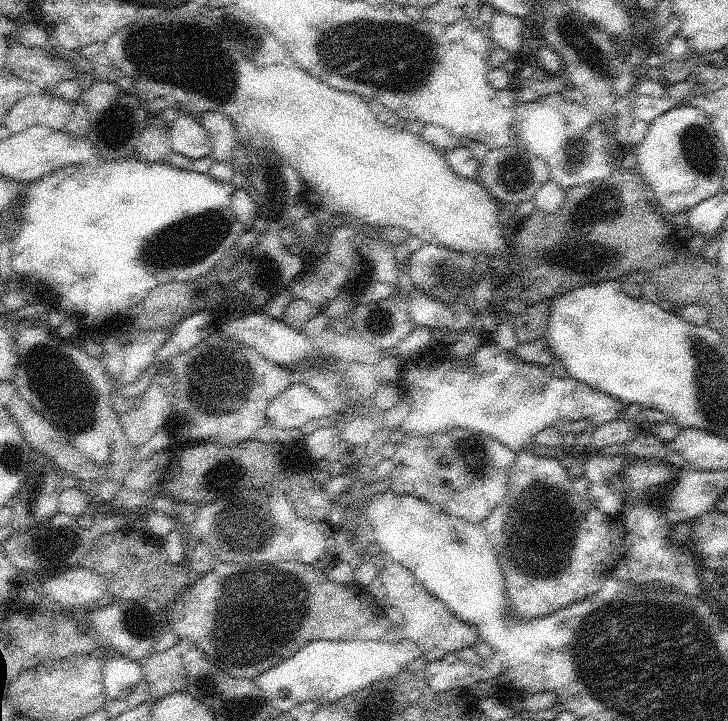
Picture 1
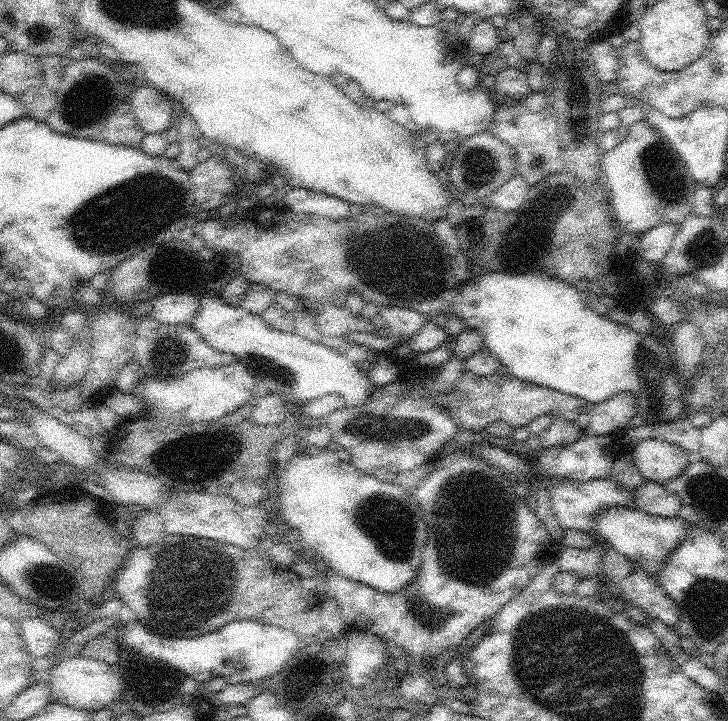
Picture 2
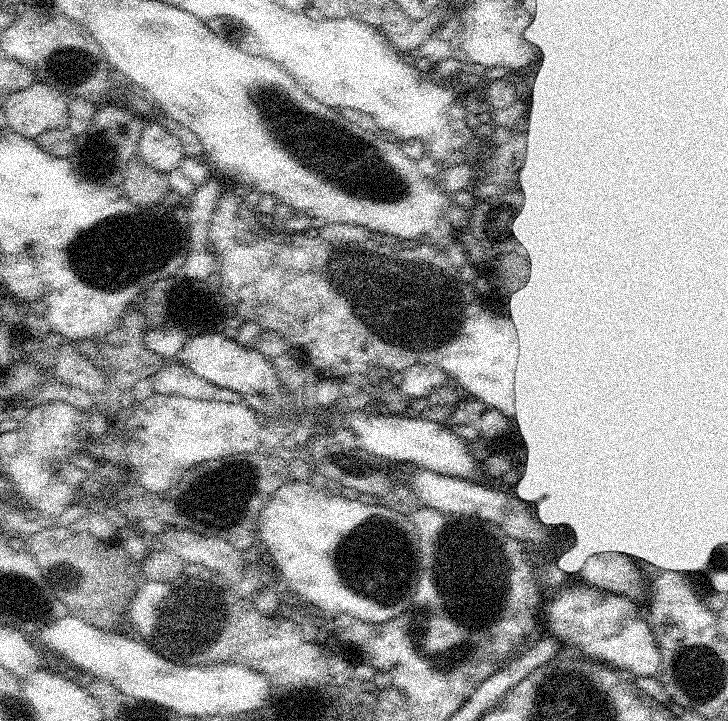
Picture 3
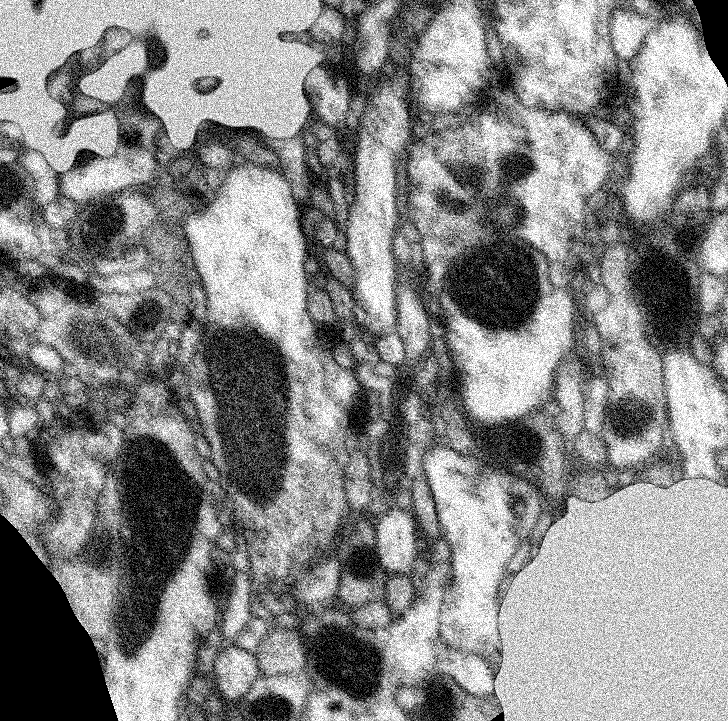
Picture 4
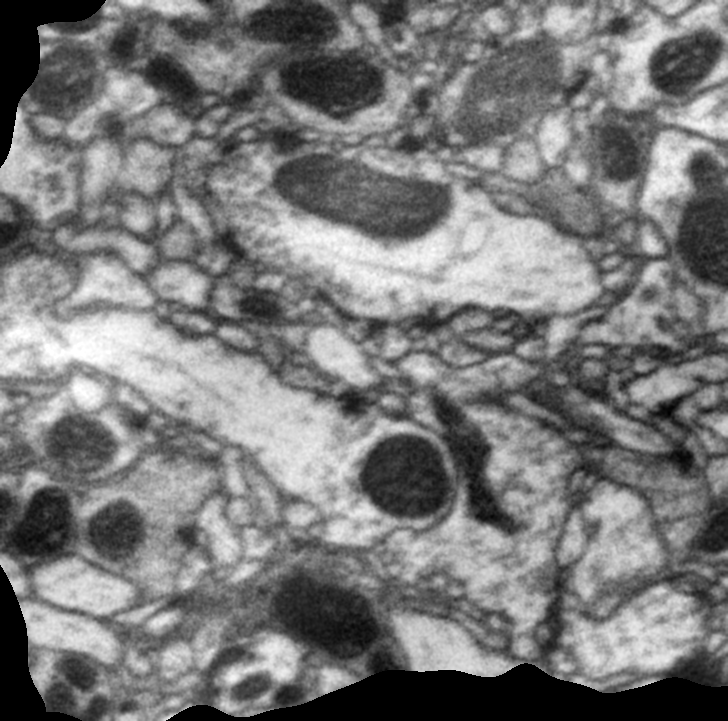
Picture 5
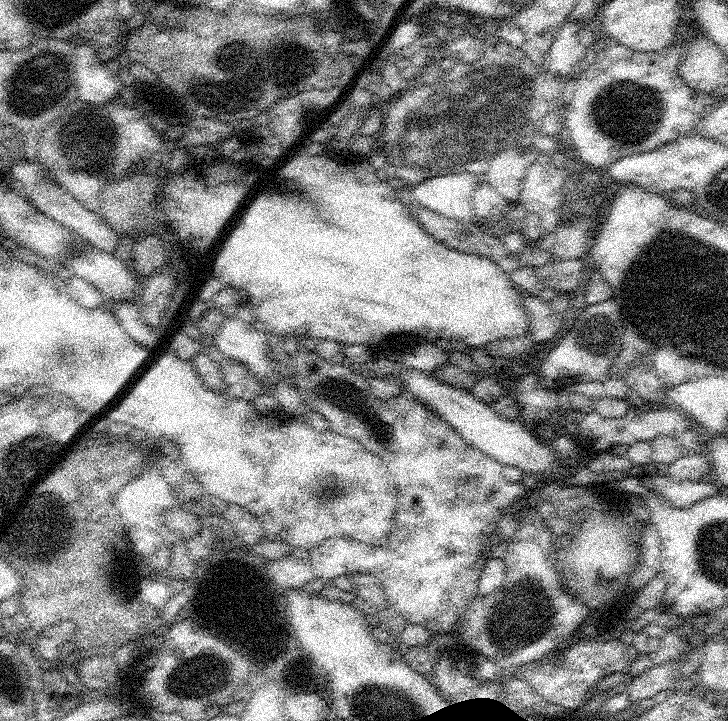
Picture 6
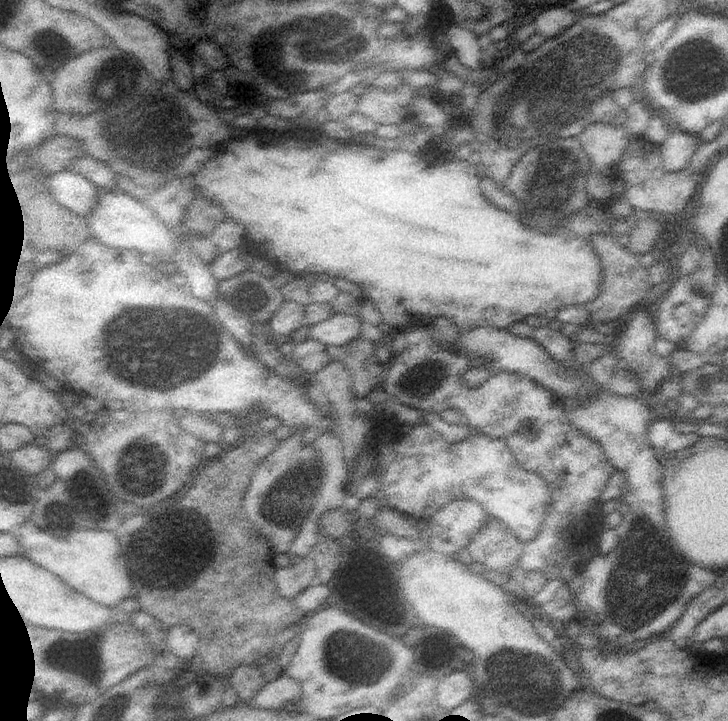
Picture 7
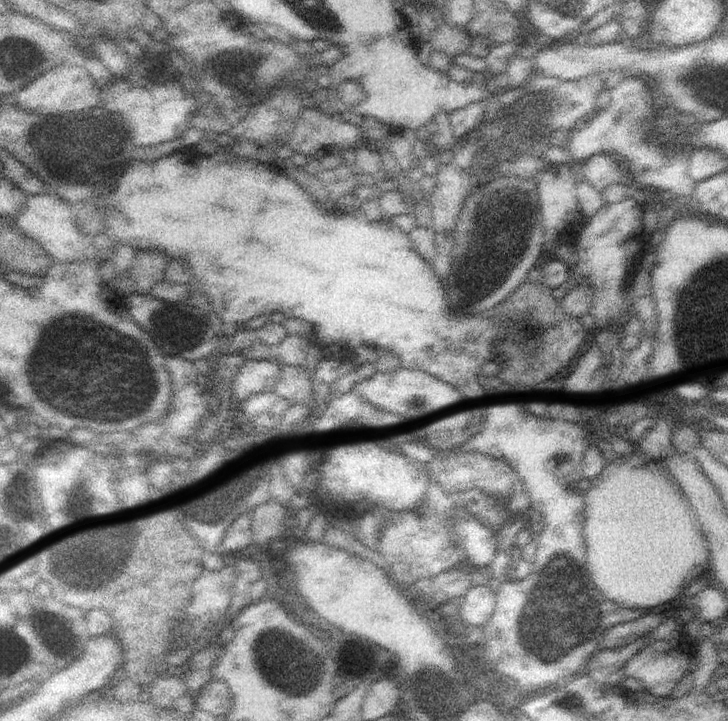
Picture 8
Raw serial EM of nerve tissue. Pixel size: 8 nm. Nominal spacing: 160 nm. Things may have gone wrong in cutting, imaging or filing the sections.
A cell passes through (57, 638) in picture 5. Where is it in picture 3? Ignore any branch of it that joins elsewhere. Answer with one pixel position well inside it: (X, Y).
(65, 709)

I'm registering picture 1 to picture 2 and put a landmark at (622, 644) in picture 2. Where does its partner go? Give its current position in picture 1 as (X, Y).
(697, 635)

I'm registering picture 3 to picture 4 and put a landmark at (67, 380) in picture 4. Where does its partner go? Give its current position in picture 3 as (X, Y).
(491, 134)

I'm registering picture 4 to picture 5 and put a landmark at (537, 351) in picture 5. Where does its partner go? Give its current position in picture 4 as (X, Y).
(327, 213)

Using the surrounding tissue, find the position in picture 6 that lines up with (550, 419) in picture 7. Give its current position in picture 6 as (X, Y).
(439, 447)

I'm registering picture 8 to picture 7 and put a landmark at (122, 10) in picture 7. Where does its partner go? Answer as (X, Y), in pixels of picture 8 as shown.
(77, 24)

